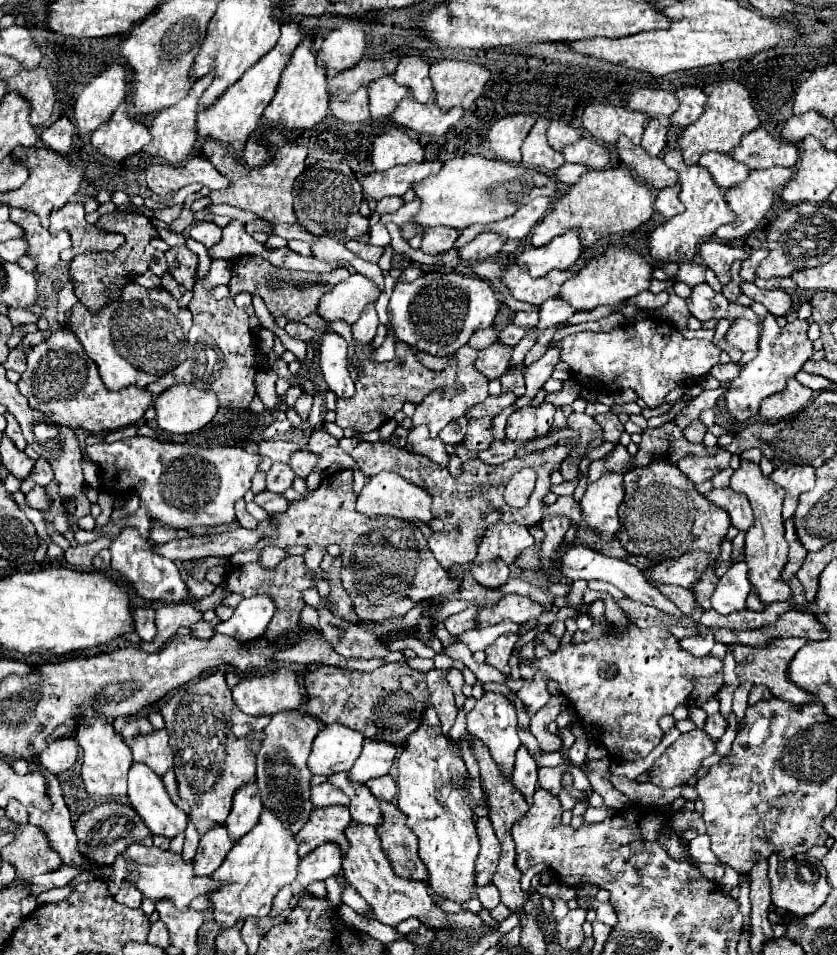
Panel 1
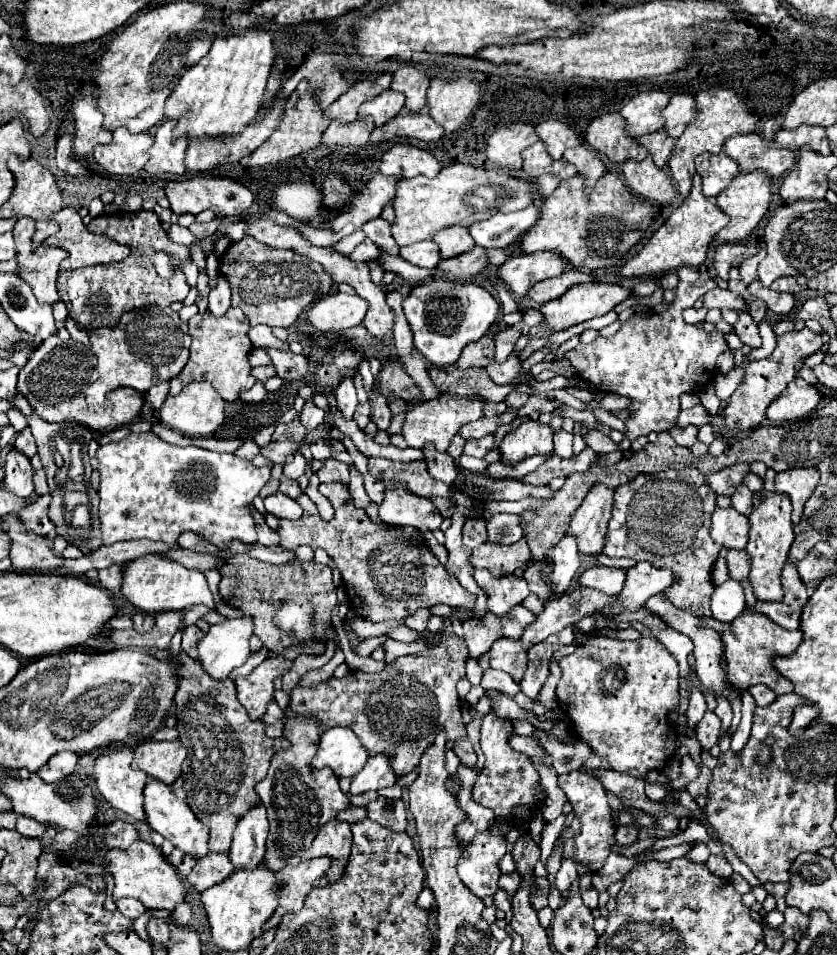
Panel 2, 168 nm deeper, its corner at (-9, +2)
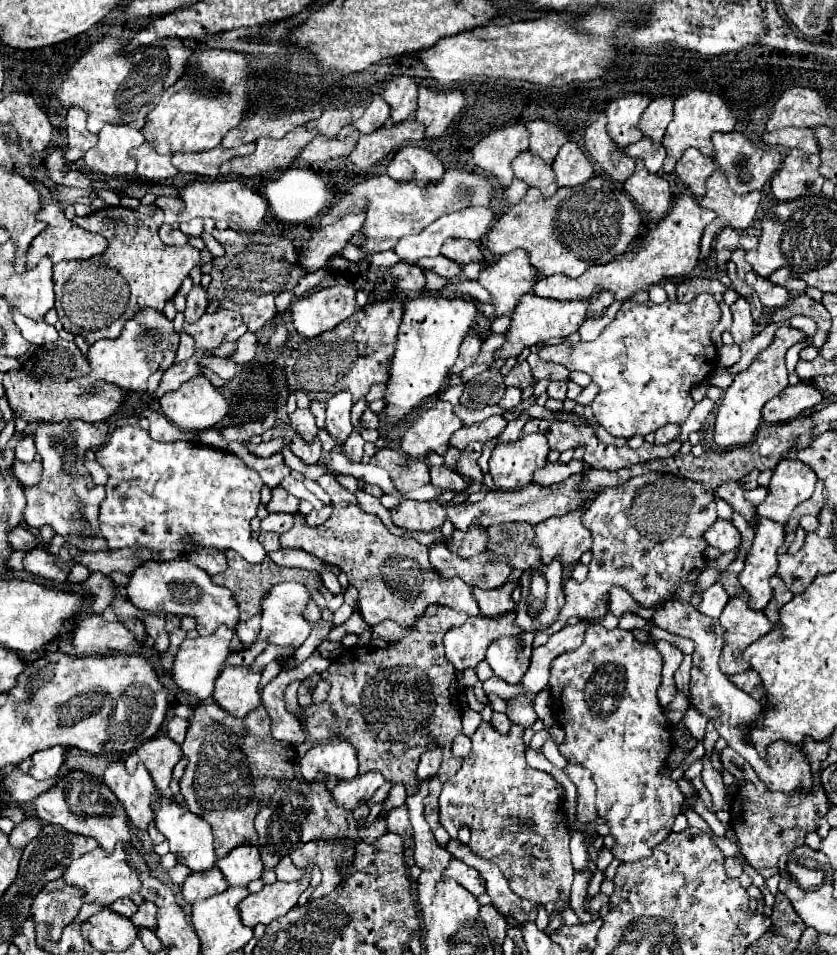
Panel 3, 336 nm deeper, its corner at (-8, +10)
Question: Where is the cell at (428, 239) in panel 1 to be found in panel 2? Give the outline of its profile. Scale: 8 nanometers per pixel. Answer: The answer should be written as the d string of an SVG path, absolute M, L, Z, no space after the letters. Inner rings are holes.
M451 226L451 228L439 230L433 240L441 250L441 258L453 258L453 256L465 254L475 246L469 230L463 226Z

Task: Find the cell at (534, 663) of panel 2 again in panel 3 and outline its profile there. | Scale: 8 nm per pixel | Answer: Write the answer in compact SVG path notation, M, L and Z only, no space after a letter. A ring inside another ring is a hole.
M648 472L644 476L632 478L620 486L602 490L590 504L590 508L582 514L582 524L592 530L592 562L588 578L582 584L574 580L566 580L564 584L565 602L556 618L556 622L535 634L533 646L544 644L554 632L562 630L569 618L577 616L582 619L601 621L606 614L604 600L610 592L612 584L620 584L626 588L642 606L666 602L666 600L682 600L686 604L698 606L702 602L702 592L696 592L696 580L706 570L708 560L704 558L704 550L708 542L704 540L704 532L716 522L716 496L704 490L702 482L694 482L684 476L668 474L668 472Z

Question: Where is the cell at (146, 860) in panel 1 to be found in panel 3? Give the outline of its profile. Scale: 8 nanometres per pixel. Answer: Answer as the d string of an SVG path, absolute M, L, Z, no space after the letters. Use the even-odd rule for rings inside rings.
M118 844L112 852L106 852L104 848L96 848L92 852L84 854L82 858L70 862L68 870L64 872L64 880L70 886L86 888L84 902L96 902L96 904L110 906L116 898L124 898L124 896L130 896L132 892L138 892L138 888L140 888L138 870L150 872L150 866L140 850L130 846L128 856L130 856L130 860L126 862L126 846L124 844Z

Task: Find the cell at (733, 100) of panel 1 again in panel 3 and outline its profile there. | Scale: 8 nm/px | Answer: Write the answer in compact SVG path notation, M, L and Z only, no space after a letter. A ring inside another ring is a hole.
M692 90L690 94L678 98L674 102L674 120L668 124L668 130L662 138L662 144L666 148L666 160L662 170L664 172L674 172L676 162L682 158L684 150L694 146L701 148L707 156L713 156L713 145L711 136L714 132L732 132L738 124L738 118L732 114L730 106L726 104L726 100L714 92L706 92L706 90Z

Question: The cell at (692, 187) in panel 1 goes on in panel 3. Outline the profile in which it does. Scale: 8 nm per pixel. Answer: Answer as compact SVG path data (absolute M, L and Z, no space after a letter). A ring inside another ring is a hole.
M684 188L682 194L678 196L676 204L672 206L670 214L666 214L662 218L662 222L658 222L650 230L650 234L646 236L646 240L638 252L626 252L608 264L590 266L590 268L586 268L586 272L580 278L568 278L564 274L546 276L534 286L534 294L544 296L544 298L556 298L556 300L574 300L574 298L588 298L592 294L592 290L596 286L600 286L604 290L612 290L616 294L616 300L624 300L624 298L630 298L638 290L648 290L650 284L656 284L664 278L666 280L684 278L694 270L694 266L700 258L702 232L714 218L716 218L716 214L712 210L702 208L696 202L694 194L688 188Z

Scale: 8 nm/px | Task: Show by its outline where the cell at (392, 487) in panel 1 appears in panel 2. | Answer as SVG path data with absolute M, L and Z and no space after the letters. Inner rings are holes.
M387 488L385 500L379 504L379 516L391 526L413 526L417 530L437 530L443 522L439 510L409 490Z

